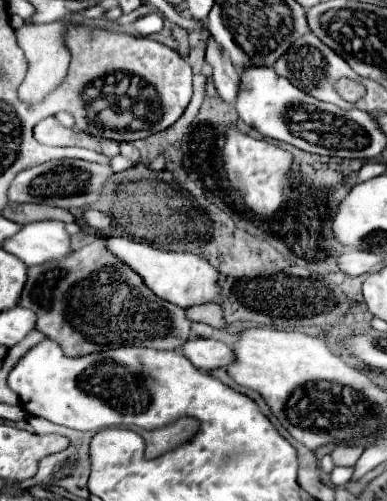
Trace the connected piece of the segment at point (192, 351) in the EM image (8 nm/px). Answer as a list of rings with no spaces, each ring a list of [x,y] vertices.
[[[193,337],[183,345],[183,355],[197,367],[203,371],[213,371],[213,369],[221,369],[227,367],[231,363],[235,363],[235,355],[233,349],[217,339],[201,339],[201,337]]]

